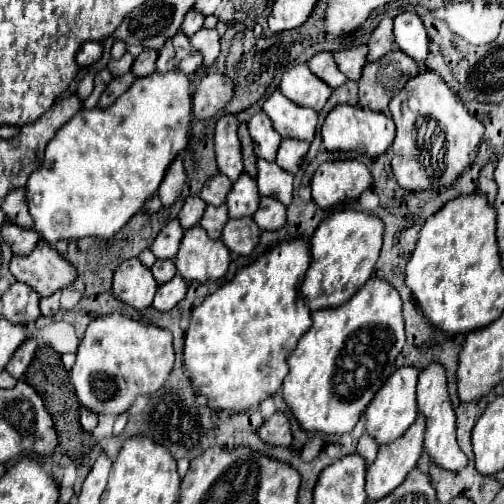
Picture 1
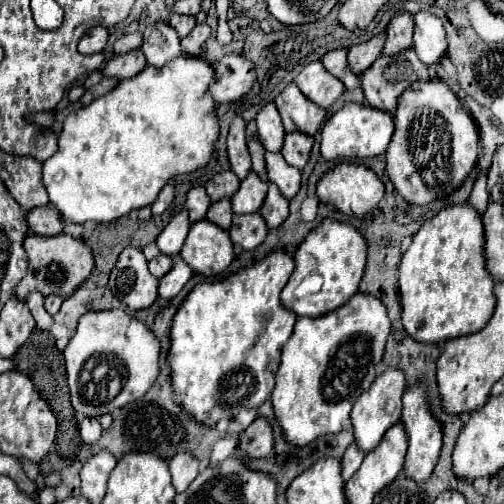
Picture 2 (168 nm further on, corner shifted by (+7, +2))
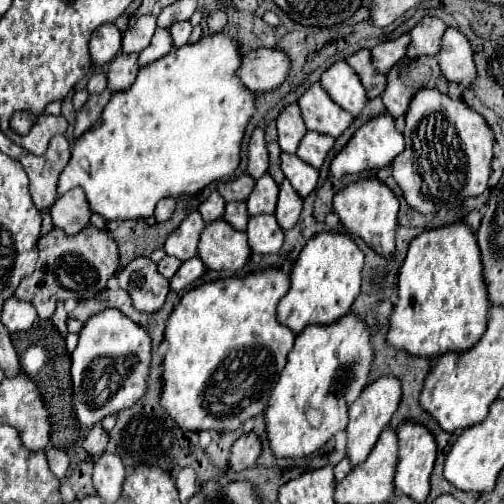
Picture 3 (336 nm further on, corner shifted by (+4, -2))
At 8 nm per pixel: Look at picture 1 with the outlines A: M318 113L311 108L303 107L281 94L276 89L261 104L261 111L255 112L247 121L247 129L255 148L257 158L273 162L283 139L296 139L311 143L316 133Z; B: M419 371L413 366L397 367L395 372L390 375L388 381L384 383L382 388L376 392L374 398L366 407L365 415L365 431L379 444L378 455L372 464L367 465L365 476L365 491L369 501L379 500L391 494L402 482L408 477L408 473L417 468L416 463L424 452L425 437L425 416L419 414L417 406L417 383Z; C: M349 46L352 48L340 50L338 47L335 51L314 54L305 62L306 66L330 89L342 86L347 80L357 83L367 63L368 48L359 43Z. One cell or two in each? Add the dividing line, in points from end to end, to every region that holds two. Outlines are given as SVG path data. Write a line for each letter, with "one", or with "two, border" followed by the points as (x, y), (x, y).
A: two, border (260, 111), (267, 116), (271, 125), (282, 139)
B: two, border (419, 414), (398, 437), (379, 445)
C: two, border (330, 52), (335, 66), (347, 79)

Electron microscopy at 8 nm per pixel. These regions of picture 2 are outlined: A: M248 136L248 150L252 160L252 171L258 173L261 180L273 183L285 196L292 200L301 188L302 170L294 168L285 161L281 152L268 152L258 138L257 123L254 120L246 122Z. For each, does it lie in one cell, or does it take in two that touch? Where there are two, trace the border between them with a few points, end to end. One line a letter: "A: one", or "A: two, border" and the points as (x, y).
A: two, border (266, 151), (264, 159), (268, 180)

